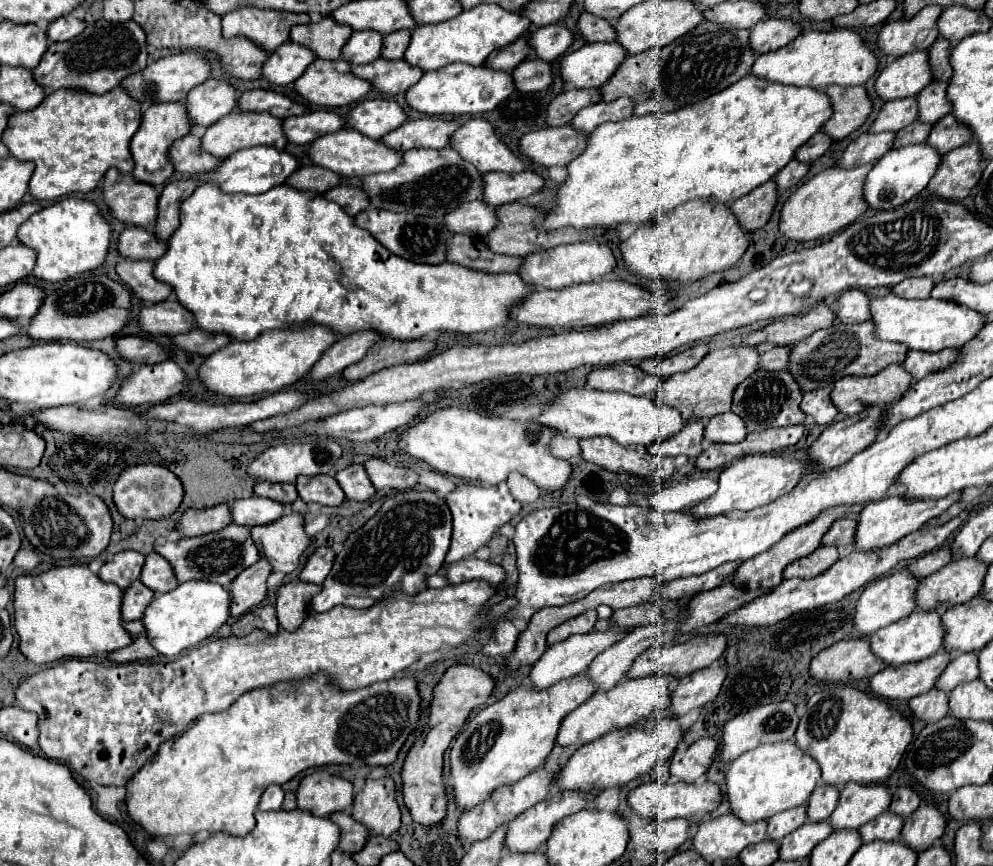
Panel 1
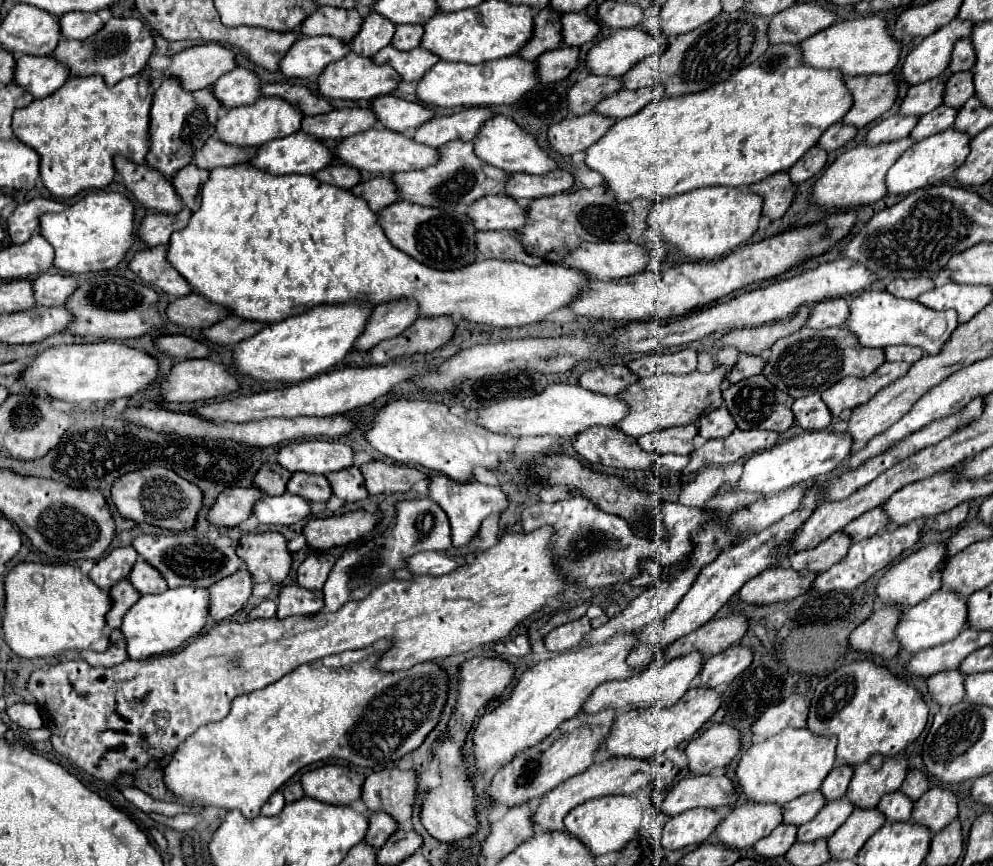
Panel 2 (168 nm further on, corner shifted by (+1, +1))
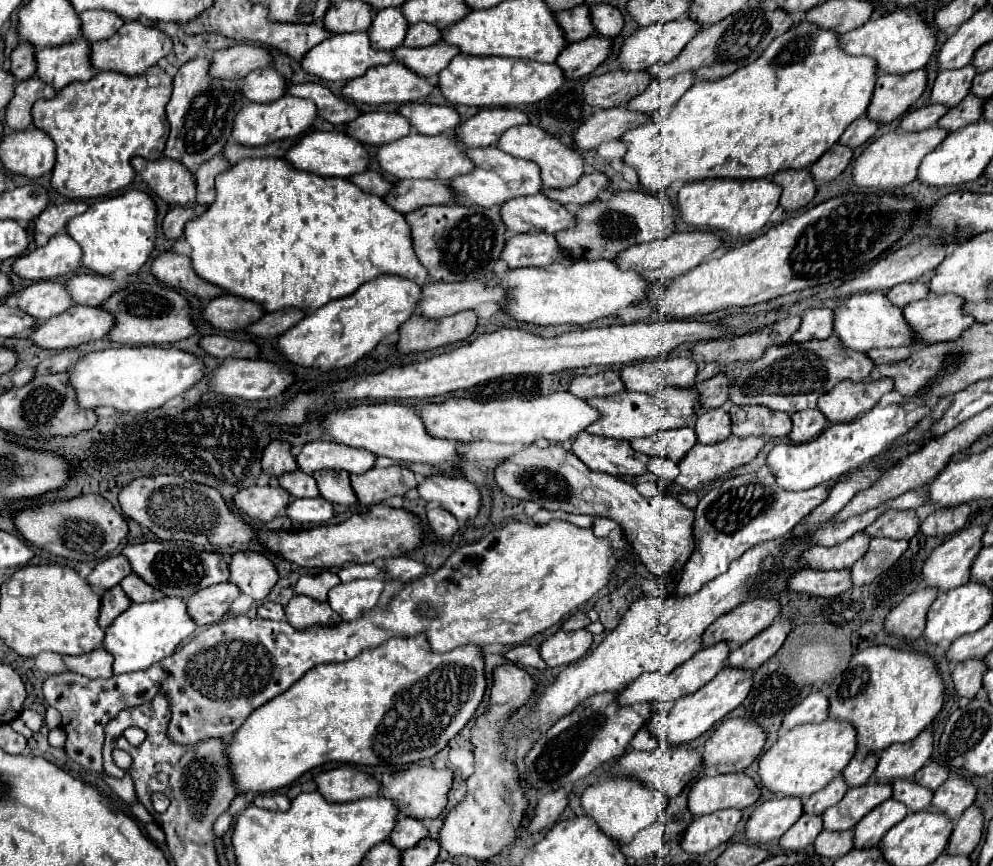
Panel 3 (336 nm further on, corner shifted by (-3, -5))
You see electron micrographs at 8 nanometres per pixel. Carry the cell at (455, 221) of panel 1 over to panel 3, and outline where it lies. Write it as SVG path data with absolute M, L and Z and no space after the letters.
M543 193L509 199L507 203L503 203L499 207L499 215L501 215L501 221L505 223L505 227L513 233L535 233L535 231L557 233L563 227L571 227L571 219L573 219L573 213L569 213L563 205L559 205L555 201L549 201Z

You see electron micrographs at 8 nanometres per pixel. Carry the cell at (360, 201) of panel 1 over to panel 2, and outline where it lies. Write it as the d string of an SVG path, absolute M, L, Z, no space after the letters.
M377 175L369 181L363 181L351 191L357 197L363 197L371 205L373 211L381 211L387 205L393 205L395 201L399 201L399 187L387 175Z

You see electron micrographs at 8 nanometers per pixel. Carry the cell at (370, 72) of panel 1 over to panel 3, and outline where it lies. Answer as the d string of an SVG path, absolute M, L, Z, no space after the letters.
M439 41L439 43L435 43L431 47L423 47L423 49L397 47L393 51L393 57L395 57L395 61L399 61L407 69L411 69L413 73L421 75L423 79L433 81L439 75L439 71L443 71L457 53L459 53L457 47L451 47L443 41Z

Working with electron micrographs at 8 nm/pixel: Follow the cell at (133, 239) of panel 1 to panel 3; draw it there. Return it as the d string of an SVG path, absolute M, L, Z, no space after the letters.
M195 205L195 207L173 207L173 209L169 209L169 213L165 215L165 219L161 223L163 235L167 239L179 239L181 233L183 233L183 227L189 221L201 217L203 213L205 213L205 207L199 207L199 205Z

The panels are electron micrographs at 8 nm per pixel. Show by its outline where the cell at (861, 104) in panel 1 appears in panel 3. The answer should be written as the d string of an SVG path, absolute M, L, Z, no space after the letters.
M923 69L907 75L879 75L867 115L879 123L891 123L921 97L925 83L927 77Z

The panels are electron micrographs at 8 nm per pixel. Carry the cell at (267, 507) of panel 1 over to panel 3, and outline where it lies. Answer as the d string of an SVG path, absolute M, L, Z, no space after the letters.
M293 497L285 509L285 515L297 523L325 523L333 517L333 505L325 501L323 497L319 499L295 499Z

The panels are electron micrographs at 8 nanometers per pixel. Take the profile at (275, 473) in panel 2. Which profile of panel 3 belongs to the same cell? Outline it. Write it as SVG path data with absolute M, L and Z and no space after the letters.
M271 441L267 445L261 465L263 465L263 473L269 475L271 479L277 479L283 473L291 473L297 469L295 457L291 455L291 447L283 441Z

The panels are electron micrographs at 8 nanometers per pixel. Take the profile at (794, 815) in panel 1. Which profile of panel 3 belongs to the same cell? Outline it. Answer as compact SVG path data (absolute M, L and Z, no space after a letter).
M835 777L827 787L823 787L823 789L817 791L817 793L813 793L813 795L803 803L803 811L805 811L807 815L821 815L825 809L829 809L831 805L839 803L845 793L847 793L847 785L845 785L843 777Z

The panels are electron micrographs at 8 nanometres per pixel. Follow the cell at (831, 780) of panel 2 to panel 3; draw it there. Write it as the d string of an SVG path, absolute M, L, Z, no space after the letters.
M855 753L855 757L843 769L843 779L845 779L847 787L853 789L853 787L865 785L869 781L869 777L871 777L871 771L875 771L875 763L877 763L875 755Z

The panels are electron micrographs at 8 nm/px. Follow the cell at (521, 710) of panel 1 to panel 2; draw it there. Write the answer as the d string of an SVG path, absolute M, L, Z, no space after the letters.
M617 633L617 637L611 637L605 643L581 647L579 651L567 651L525 671L511 697L495 711L483 715L475 725L473 743L477 767L481 771L491 771L507 765L517 753L537 745L553 733L561 721L575 717L595 687L605 681L627 679L639 673L639 669L631 669L627 665L631 645L635 645L635 633Z

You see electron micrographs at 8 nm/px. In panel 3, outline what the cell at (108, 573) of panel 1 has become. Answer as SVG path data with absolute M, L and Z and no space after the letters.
M115 555L115 557L107 557L105 561L97 563L95 569L91 571L91 575L87 577L87 581L93 589L107 591L107 589L119 585L121 579L127 577L129 573L131 573L129 559L125 559L125 555Z

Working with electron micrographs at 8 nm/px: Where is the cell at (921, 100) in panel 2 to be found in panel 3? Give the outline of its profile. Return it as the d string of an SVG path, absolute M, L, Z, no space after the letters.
M965 65L955 71L941 71L933 83L929 103L955 107L969 93L973 77L975 77L975 69L971 65Z

